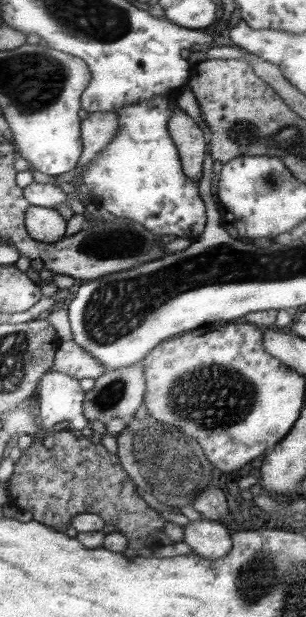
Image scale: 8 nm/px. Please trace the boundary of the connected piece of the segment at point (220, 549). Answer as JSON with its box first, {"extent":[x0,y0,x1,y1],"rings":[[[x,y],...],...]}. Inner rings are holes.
{"extent":[183,519,231,560],"rings":[[[208,519],[189,522],[184,527],[183,543],[189,545],[197,557],[221,560],[231,552],[231,530],[228,526]]]}

